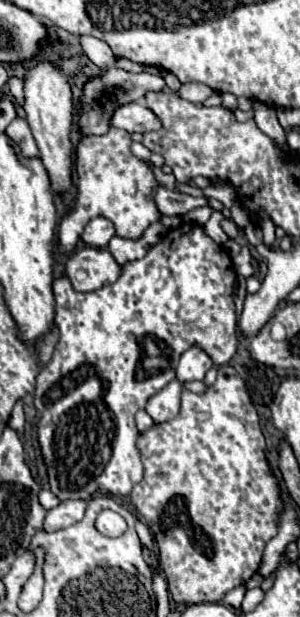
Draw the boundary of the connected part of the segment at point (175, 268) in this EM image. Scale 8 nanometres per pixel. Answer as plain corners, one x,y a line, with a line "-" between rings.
183,223
179,229
169,231
157,245
153,245
145,257
129,261
123,265
121,277
111,283
101,287
99,291
91,293
77,293
67,277
55,279
53,291
55,291
55,303
57,303
57,313
55,313
55,325
59,329
59,341
55,345
55,353
51,361
41,369
37,375
37,393
35,393
35,409
39,413
39,443
41,443
41,453
47,463
47,473
49,473
49,485
51,491
61,499
89,499
97,491
107,491
111,495
129,495
131,489
141,481
143,477
143,465
139,459
139,451
135,445
135,439
139,435
137,425
135,425
135,413
145,407
147,399
161,391
171,379
175,379
175,367
179,363
179,357
189,349
189,347
201,347
211,361
221,367
231,361
237,349
237,337
235,337
235,305
233,305
233,287
235,287
235,271
229,253
225,247
217,245
201,225
189,225

